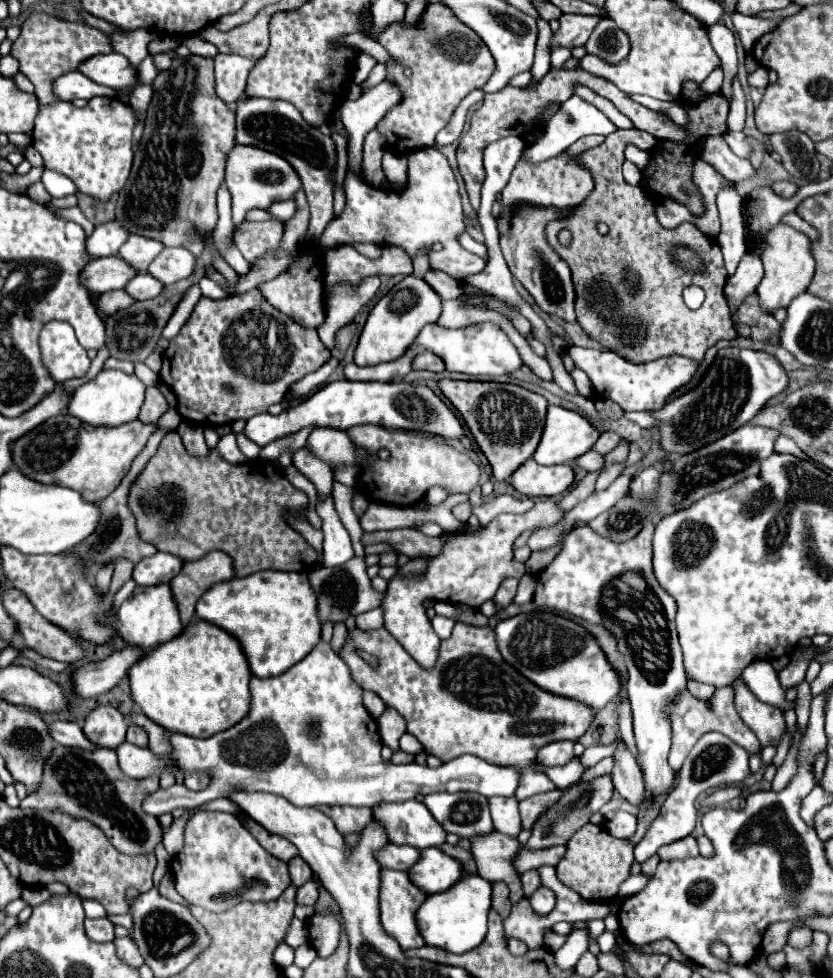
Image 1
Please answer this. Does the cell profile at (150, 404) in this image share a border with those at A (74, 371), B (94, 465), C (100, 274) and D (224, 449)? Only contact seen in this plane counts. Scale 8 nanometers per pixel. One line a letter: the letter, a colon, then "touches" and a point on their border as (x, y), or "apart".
A: apart
B: touches (147, 422)
C: apart
D: apart

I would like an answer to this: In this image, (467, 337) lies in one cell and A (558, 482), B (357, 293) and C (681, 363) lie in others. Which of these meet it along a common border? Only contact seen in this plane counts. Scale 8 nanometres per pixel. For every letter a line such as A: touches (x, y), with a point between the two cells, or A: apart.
A: apart
B: apart
C: apart

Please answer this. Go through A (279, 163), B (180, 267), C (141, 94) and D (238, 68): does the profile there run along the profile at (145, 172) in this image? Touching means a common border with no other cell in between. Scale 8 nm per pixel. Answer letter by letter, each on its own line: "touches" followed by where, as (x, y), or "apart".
A: touches (226, 162)
B: touches (183, 247)
C: touches (149, 100)
D: touches (214, 87)

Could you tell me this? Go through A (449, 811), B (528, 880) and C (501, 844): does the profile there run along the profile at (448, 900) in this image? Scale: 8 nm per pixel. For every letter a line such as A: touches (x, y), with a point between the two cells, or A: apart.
A: apart
B: apart
C: touches (484, 877)

